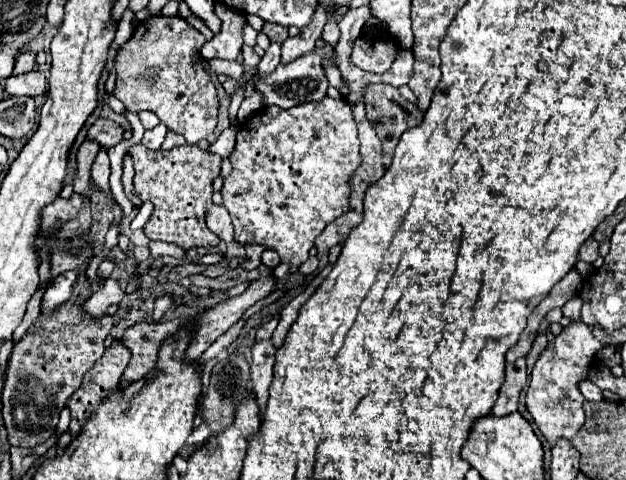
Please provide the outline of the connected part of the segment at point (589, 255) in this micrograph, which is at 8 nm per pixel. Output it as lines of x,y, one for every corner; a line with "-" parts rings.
589,238
589,240
583,244
583,248
579,250
579,260
591,264
591,262
595,262
597,256
599,256
599,244
597,244
593,238

